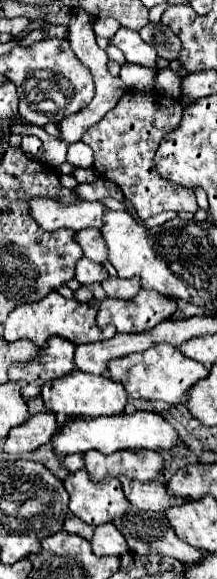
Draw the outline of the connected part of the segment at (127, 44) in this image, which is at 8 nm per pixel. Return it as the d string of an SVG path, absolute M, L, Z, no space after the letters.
M120 28L116 32L116 36L112 38L112 42L124 52L126 56L126 62L134 62L134 64L142 64L142 66L148 66L148 68L154 68L154 62L156 62L156 50L152 50L152 46L148 46L138 32L134 30L128 30L128 28Z

